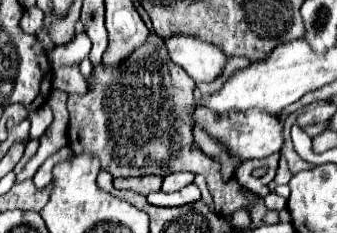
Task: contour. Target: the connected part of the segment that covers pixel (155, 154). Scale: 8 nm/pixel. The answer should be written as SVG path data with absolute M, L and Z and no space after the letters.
M152 33L148 41L132 53L120 67L96 67L88 79L86 95L68 95L70 147L74 155L86 153L100 161L100 167L114 177L166 175L168 171L190 171L206 177L218 215L232 215L248 199L240 195L236 179L224 183L220 163L206 157L192 141L192 99L194 79L168 59L162 39Z

